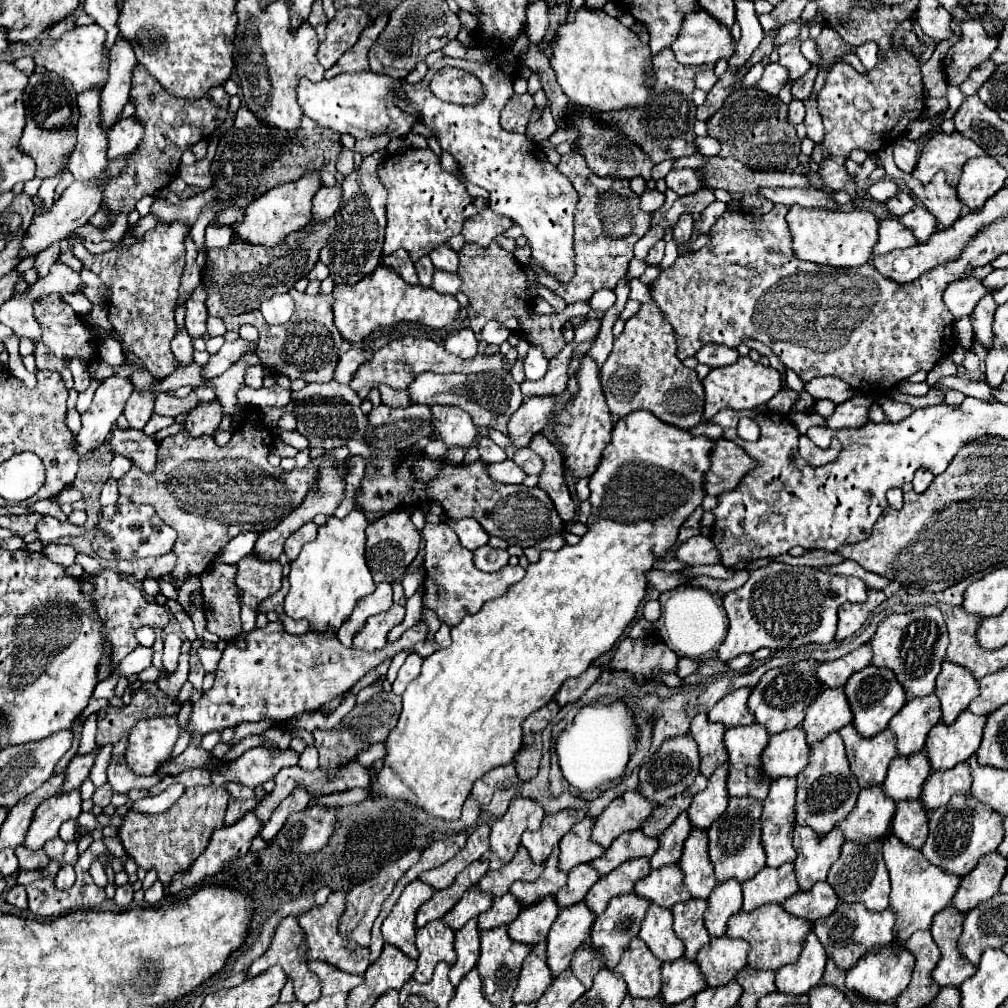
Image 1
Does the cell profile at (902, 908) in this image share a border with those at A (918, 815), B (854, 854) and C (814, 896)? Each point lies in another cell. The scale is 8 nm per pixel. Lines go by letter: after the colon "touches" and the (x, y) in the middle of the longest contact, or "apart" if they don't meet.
A: touches (904, 842)
B: touches (888, 873)
C: apart

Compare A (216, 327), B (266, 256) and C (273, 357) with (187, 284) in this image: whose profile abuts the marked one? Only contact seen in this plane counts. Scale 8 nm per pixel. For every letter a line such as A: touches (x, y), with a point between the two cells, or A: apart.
A: apart
B: touches (200, 276)
C: apart

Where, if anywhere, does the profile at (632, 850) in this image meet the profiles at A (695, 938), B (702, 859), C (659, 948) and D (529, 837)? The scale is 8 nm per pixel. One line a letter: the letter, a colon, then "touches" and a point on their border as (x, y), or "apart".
A: apart
B: apart
C: apart
D: apart

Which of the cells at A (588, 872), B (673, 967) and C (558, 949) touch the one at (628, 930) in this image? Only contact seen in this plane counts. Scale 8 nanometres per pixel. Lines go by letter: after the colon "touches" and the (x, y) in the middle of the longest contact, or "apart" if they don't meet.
A: apart
B: apart
C: touches (584, 945)

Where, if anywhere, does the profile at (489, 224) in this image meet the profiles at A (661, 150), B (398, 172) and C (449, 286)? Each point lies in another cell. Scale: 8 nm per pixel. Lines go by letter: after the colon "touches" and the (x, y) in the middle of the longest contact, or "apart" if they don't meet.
A: apart
B: touches (466, 220)
C: apart

